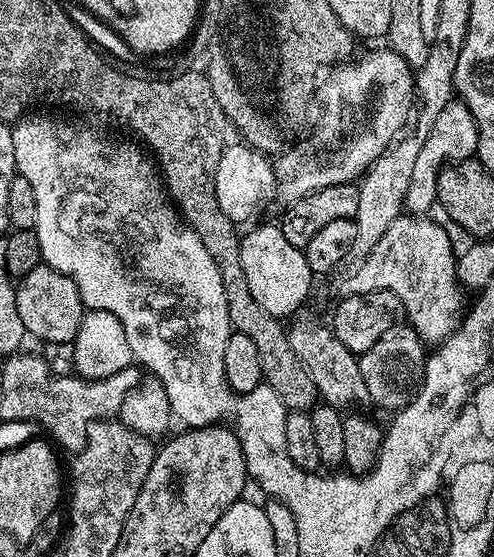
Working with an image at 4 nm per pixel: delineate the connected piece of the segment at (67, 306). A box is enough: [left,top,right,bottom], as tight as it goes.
[16,264,87,344]

